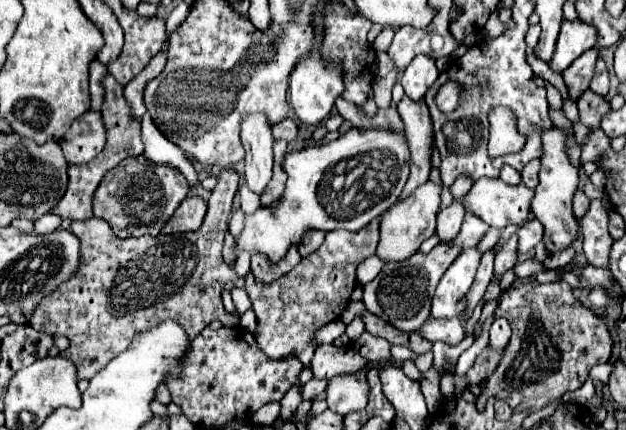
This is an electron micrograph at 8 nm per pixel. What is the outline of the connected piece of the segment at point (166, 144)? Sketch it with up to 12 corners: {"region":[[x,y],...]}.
{"region":[[151,121],[141,123],[143,157],[169,163],[185,173],[189,187],[197,173],[187,155]]}

